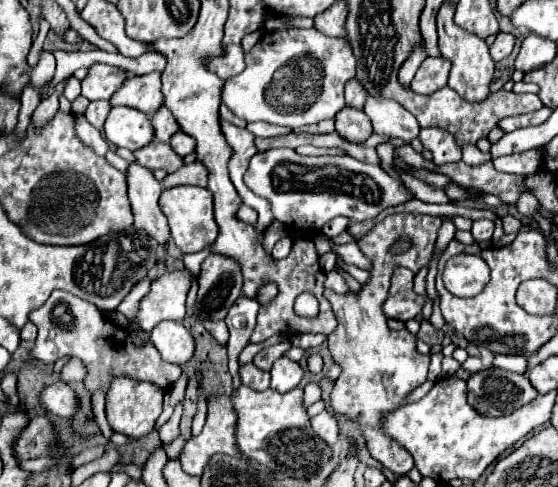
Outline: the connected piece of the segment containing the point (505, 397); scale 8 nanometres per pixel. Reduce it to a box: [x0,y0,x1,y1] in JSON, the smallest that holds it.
[467,368,537,416]

